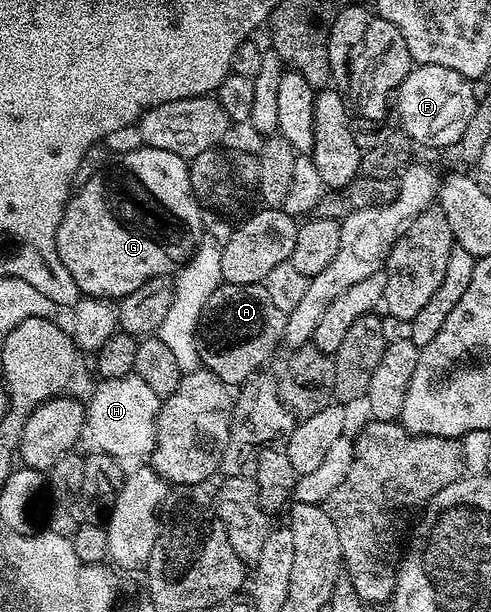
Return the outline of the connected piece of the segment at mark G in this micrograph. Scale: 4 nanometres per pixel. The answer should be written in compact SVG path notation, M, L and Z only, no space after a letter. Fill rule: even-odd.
M144 147L118 154L112 161L112 165L104 164L85 187L74 190L57 227L55 246L80 294L122 299L137 291L141 283L149 283L154 277L171 277L183 268L194 255L205 228L199 210L201 202L191 186L191 170L184 157L173 155L173 151Z

